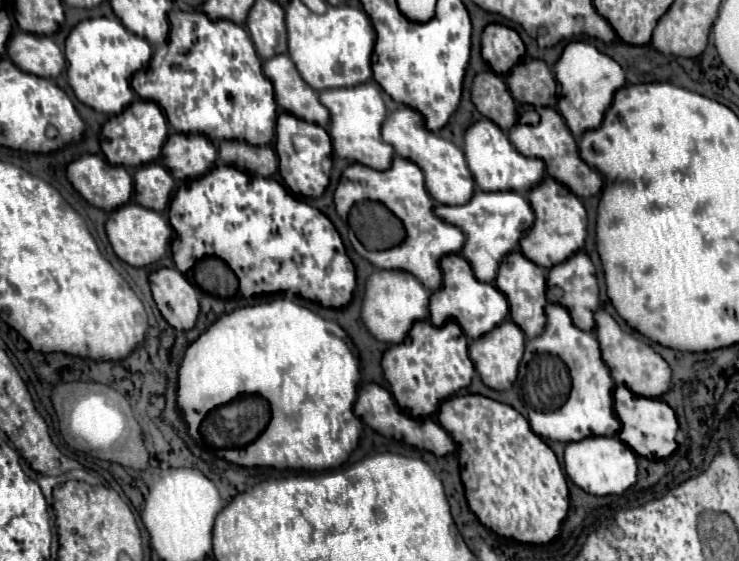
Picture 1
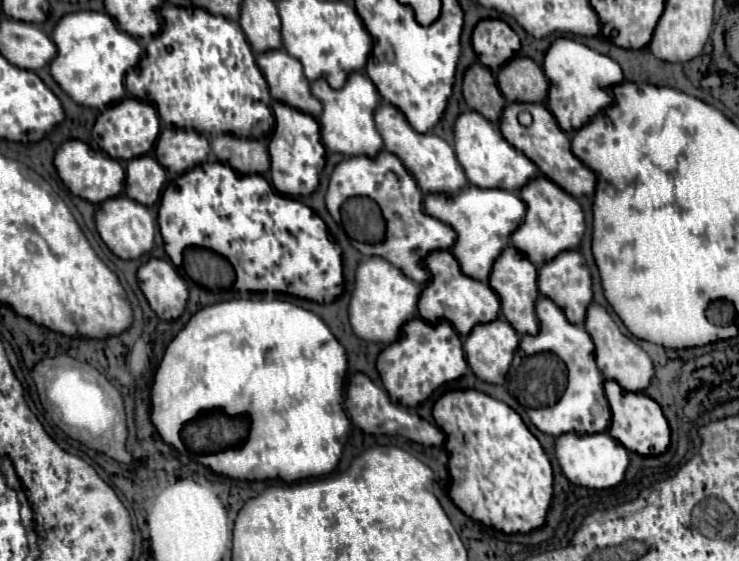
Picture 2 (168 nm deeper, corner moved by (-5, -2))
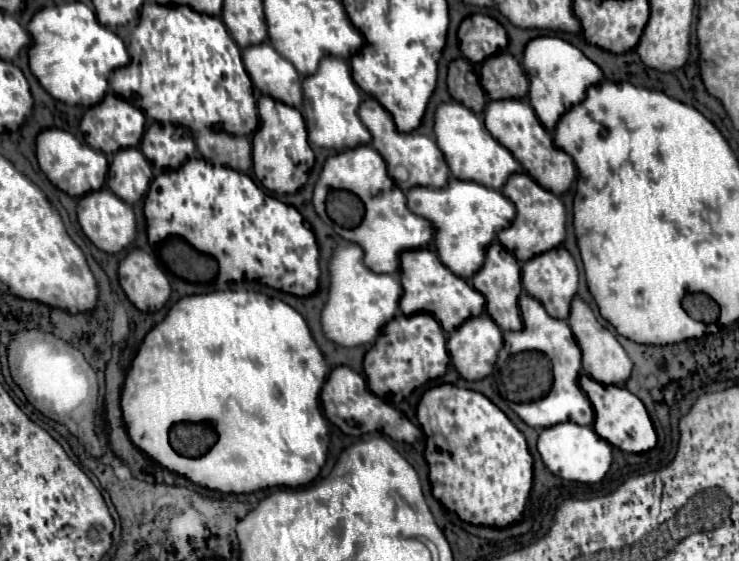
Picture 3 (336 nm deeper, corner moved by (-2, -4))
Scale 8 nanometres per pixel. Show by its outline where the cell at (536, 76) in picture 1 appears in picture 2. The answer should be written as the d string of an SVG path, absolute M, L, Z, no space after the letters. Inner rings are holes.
M514 56L496 74L496 84L506 102L546 102L548 80L528 56Z

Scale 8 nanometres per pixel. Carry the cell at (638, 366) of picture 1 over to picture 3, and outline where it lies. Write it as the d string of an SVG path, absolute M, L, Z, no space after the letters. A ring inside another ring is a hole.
M579 296L571 302L571 314L569 314L569 326L575 334L575 340L583 352L583 372L591 374L591 378L595 378L601 384L615 384L615 386L623 386L633 370L633 362L629 358L629 354L625 352L625 348L617 342L617 338L599 324L599 320L595 318L593 310L589 308L587 302L583 302Z

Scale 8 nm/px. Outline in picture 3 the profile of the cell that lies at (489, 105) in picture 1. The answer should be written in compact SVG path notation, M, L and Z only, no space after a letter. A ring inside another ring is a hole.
M459 58L449 64L447 88L453 100L463 102L463 106L467 106L469 110L475 110L475 114L483 114L489 100L479 84L477 72L471 62L467 62L465 58Z

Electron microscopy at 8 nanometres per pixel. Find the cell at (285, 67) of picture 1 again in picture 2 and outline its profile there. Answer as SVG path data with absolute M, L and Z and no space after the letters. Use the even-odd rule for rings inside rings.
M284 50L262 52L256 56L256 64L264 74L268 92L274 100L298 108L314 118L320 116L322 104L312 96L310 80L306 80L302 64L296 58Z

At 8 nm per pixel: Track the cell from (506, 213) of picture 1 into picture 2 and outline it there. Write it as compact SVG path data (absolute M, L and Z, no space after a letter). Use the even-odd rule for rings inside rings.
M468 184L454 194L426 194L422 208L428 216L452 226L456 232L456 242L450 250L452 256L458 260L466 276L474 276L482 282L488 282L492 262L498 258L502 248L508 246L514 228L518 228L526 216L526 204L516 192L484 190L474 184Z

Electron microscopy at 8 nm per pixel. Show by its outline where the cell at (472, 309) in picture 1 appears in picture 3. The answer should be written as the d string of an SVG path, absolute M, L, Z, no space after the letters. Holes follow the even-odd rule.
M431 248L407 250L401 254L401 284L405 292L399 302L401 312L403 314L431 312L447 334L457 330L467 318L475 318L485 310L483 294L479 294L469 282L455 276L447 266L443 266L435 250Z

